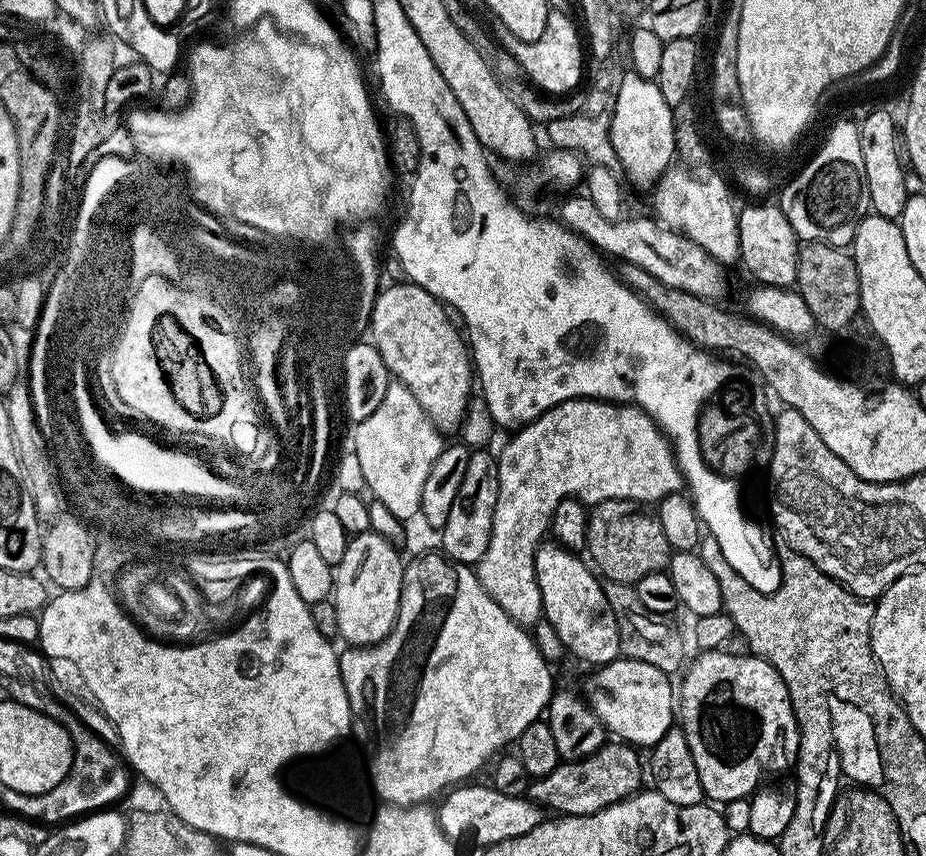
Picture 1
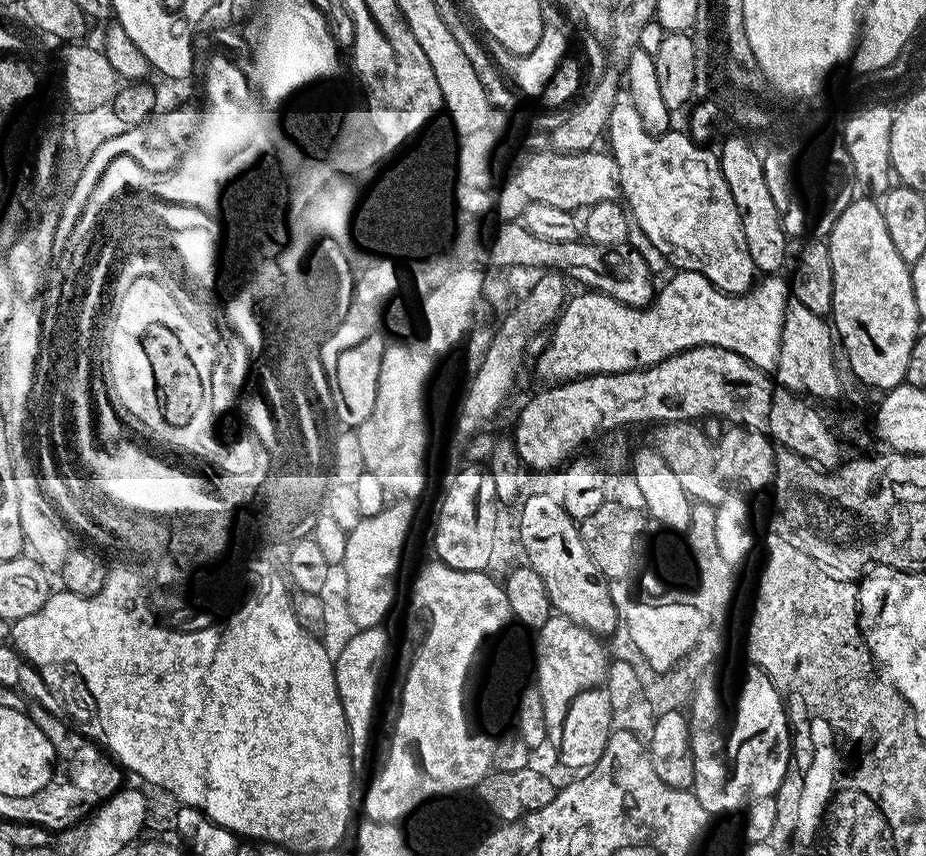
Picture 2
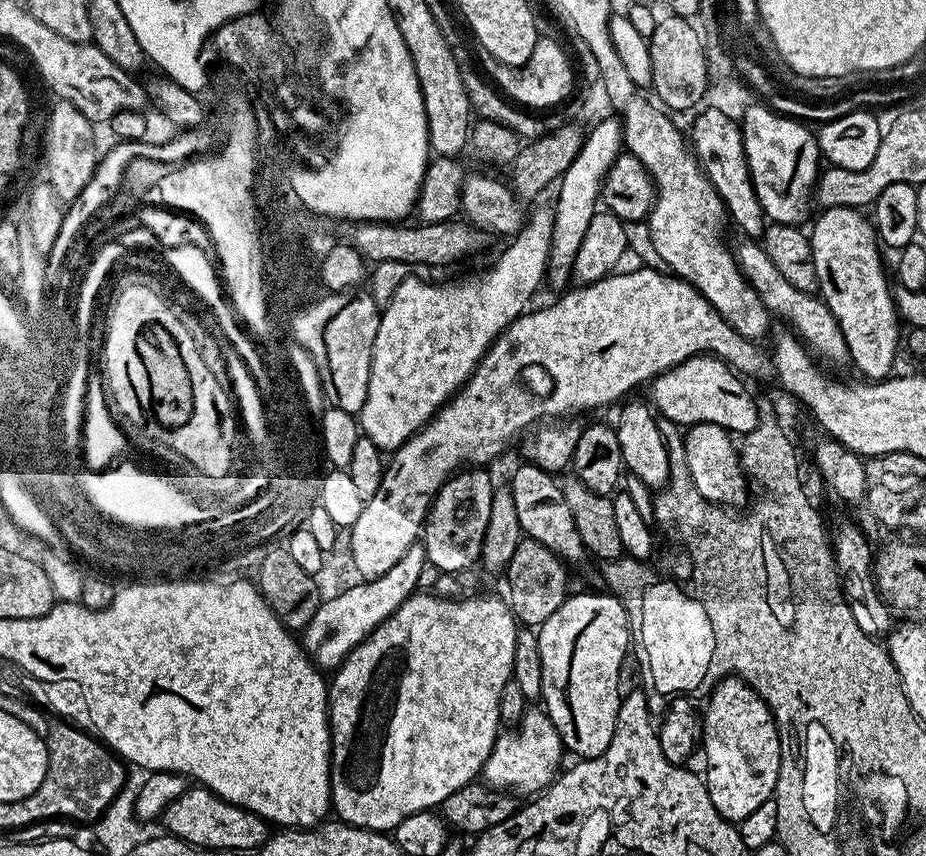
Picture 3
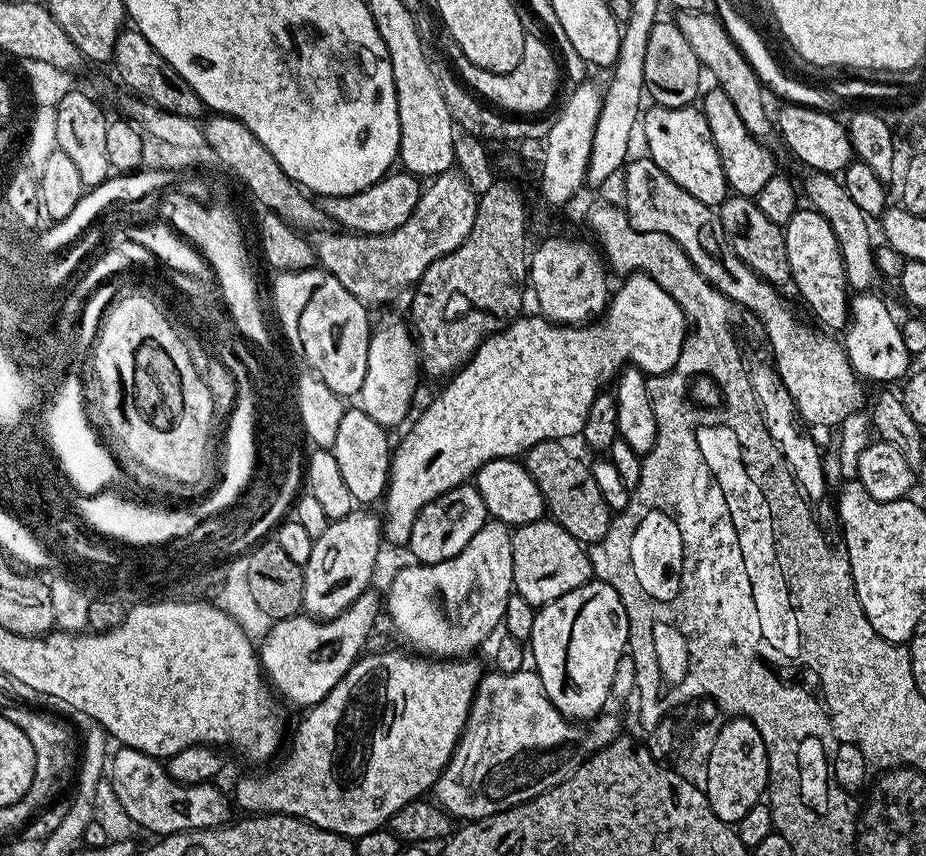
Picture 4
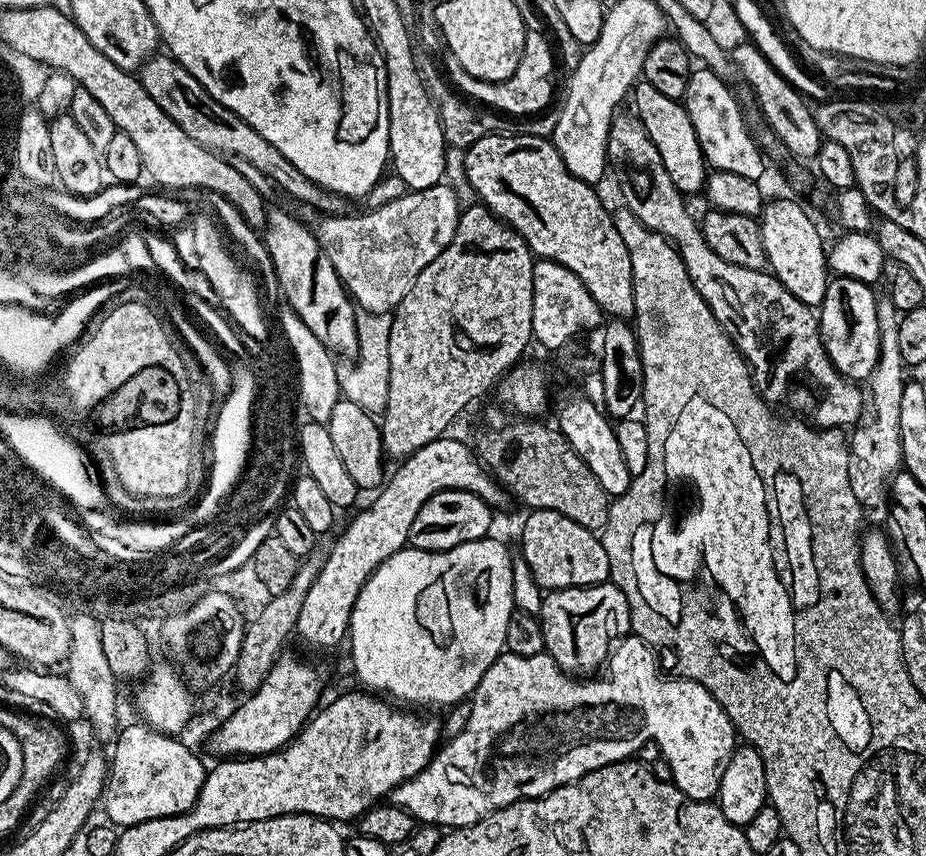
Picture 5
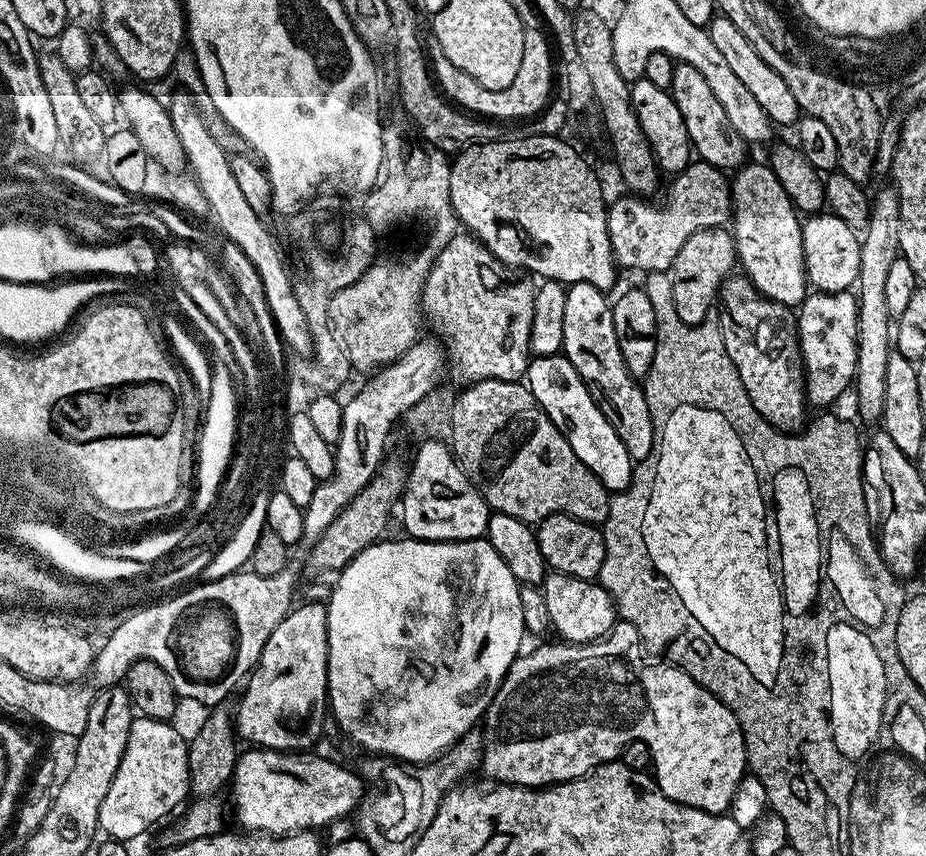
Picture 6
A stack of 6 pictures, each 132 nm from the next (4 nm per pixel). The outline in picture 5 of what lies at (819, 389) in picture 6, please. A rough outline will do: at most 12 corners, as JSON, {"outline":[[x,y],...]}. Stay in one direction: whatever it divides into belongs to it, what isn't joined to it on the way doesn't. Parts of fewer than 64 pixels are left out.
{"outline":[[831,279],[820,335],[840,373],[871,379],[880,357],[878,296]]}

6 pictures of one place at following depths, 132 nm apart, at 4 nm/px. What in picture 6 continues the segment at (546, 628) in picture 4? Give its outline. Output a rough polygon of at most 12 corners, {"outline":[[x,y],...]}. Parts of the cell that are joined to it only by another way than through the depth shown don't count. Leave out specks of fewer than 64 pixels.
{"outline":[[552,574],[551,631],[598,644],[621,622],[600,579]]}

